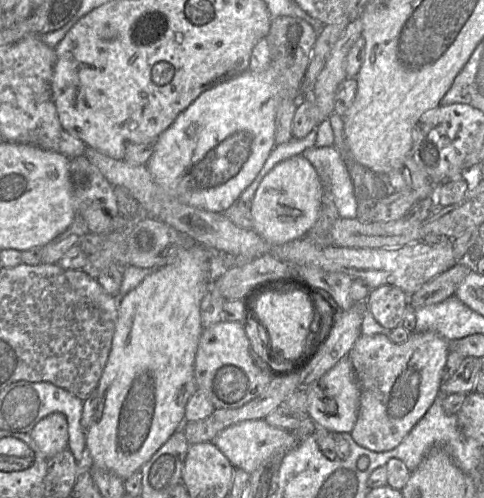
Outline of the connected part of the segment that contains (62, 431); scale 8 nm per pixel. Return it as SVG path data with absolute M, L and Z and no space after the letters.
M54 412L42 418L30 432L41 453L51 458L68 448L68 422L64 414Z

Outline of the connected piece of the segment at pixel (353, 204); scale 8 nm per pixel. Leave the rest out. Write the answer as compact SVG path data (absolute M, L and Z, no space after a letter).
M335 146L307 148L301 153L315 167L323 188L330 191L341 218L357 217L357 199L344 159Z

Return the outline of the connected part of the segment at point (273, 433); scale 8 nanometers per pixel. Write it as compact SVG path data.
M264 419L245 420L222 430L212 442L235 468L253 472L274 453L290 451L299 442L292 431L269 425Z

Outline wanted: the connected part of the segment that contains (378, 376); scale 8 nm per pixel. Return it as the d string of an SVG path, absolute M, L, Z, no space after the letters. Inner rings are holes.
M412 332L407 341L401 344L394 343L388 334L361 334L348 354L360 385L358 416L351 432L355 442L374 452L396 448L439 395L441 373L448 353L449 342L435 332Z

